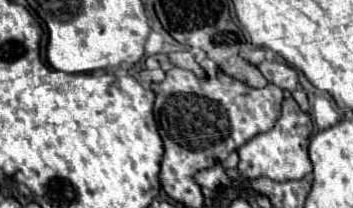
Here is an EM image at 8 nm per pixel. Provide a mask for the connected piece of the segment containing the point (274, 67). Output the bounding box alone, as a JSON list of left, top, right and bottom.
[258,60,298,92]

